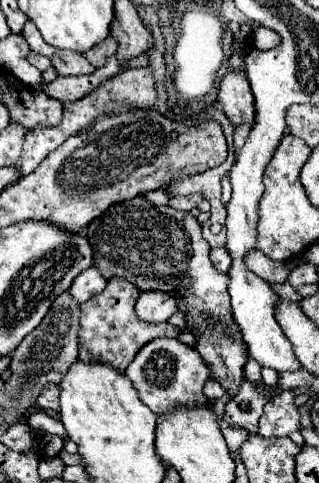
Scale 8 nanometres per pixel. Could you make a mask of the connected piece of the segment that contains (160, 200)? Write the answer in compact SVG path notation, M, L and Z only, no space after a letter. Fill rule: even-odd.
M158 189L158 191L150 191L150 193L146 193L144 197L146 197L152 205L156 205L157 207L168 205L168 201L170 201L168 193L166 193L166 191L162 191L162 189Z

